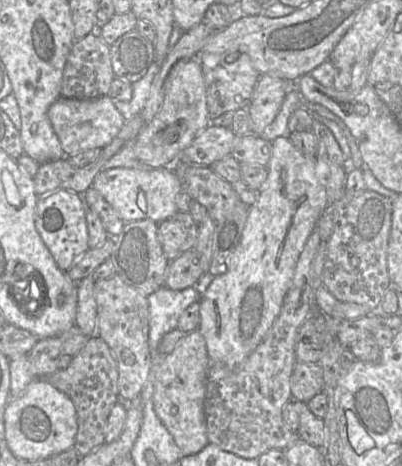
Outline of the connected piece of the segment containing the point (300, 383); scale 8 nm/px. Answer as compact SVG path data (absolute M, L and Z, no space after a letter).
M296 363L290 378L292 400L308 403L323 386L323 369L318 363Z

